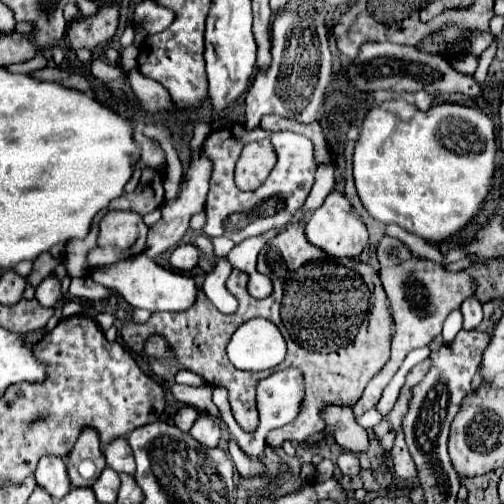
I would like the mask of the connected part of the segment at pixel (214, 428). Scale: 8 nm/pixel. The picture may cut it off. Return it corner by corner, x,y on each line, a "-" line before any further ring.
201,414
199,420
195,420
195,424
191,428
191,436
197,442
201,442
203,446
215,448
219,444
219,426
217,426
217,422
211,416

